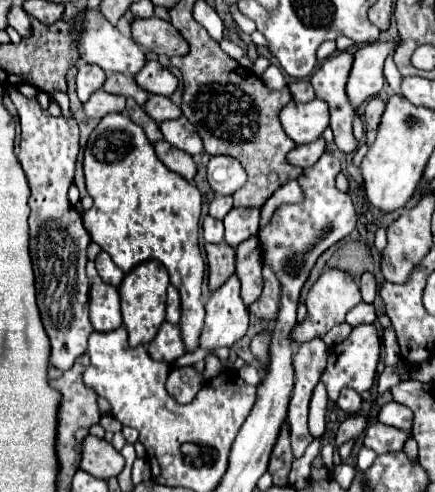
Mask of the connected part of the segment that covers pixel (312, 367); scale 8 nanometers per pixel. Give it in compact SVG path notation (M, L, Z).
M321 338L303 344L293 356L295 386L289 400L287 422L291 426L291 446L295 458L301 458L305 448L315 440L307 428L307 412L313 388L321 380L325 364L327 364L327 344Z

